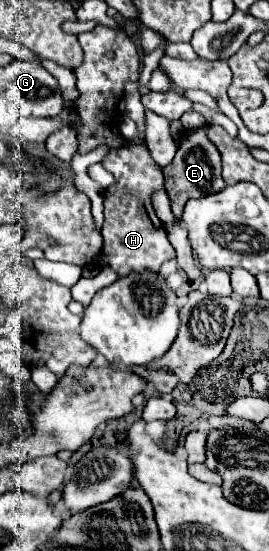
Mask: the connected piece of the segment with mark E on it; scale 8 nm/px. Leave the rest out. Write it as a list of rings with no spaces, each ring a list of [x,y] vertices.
[[[194,128],[194,130],[184,132],[184,140],[182,140],[172,164],[168,164],[164,168],[164,188],[170,196],[172,212],[174,212],[178,222],[182,220],[184,204],[190,198],[202,198],[206,194],[216,194],[226,186],[222,176],[220,176],[220,168],[222,168],[220,166],[220,152],[208,138],[204,138],[204,130]]]

